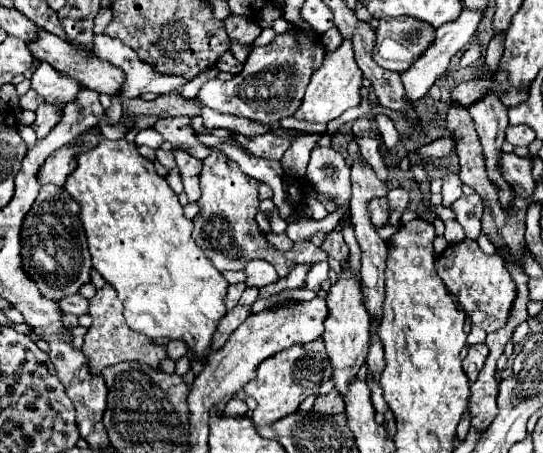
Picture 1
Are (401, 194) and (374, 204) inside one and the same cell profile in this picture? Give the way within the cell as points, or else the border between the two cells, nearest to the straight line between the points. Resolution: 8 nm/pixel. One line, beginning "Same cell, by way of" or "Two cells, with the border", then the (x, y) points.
Two cells, with the border (385, 198), (388, 201), (389, 206), (389, 218), (387, 224)

